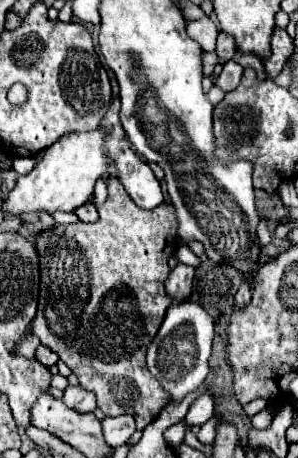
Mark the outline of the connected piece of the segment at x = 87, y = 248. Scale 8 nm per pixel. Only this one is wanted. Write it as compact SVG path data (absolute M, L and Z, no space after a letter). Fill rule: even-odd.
M116 178L106 180L108 182L108 198L106 202L98 208L100 218L94 224L70 224L70 226L54 226L52 230L42 232L40 236L34 236L34 242L38 246L38 254L40 254L40 304L38 304L38 314L32 322L32 330L34 334L40 338L40 342L44 346L48 346L52 352L56 352L60 356L60 360L78 376L80 384L86 390L92 390L98 398L98 408L106 414L106 416L122 416L122 414L130 414L136 418L138 422L138 430L142 430L144 426L148 426L150 422L154 422L160 414L160 410L170 402L168 394L162 390L162 386L158 386L158 380L154 376L150 376L150 372L146 370L146 346L150 344L150 338L154 338L154 334L158 332L158 326L162 324L162 318L170 306L170 298L166 298L164 292L164 280L170 274L170 266L168 266L168 258L174 254L174 250L178 248L178 240L176 240L176 230L178 230L178 222L176 222L176 214L174 214L174 206L168 202L162 202L160 206L156 206L154 210L142 210L138 208L132 198L126 194L126 190L122 188L122 184Z

